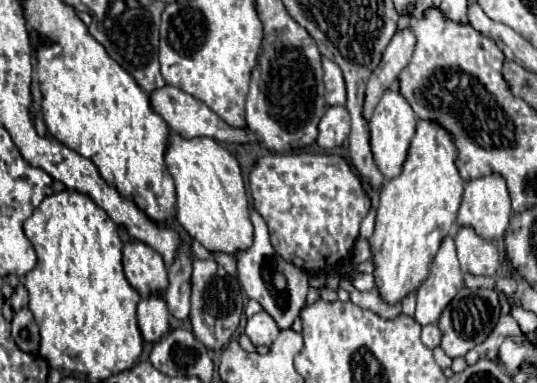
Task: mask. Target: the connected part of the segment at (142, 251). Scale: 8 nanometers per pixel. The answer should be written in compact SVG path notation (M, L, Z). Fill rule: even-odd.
M142 242L124 244L124 274L140 296L164 294L168 288L166 266L158 252Z

